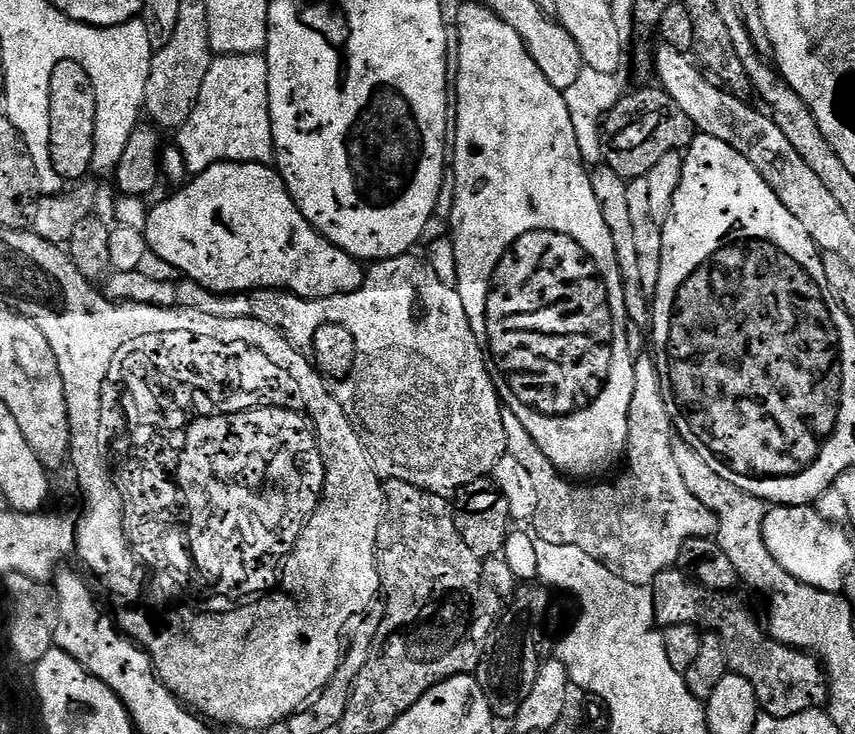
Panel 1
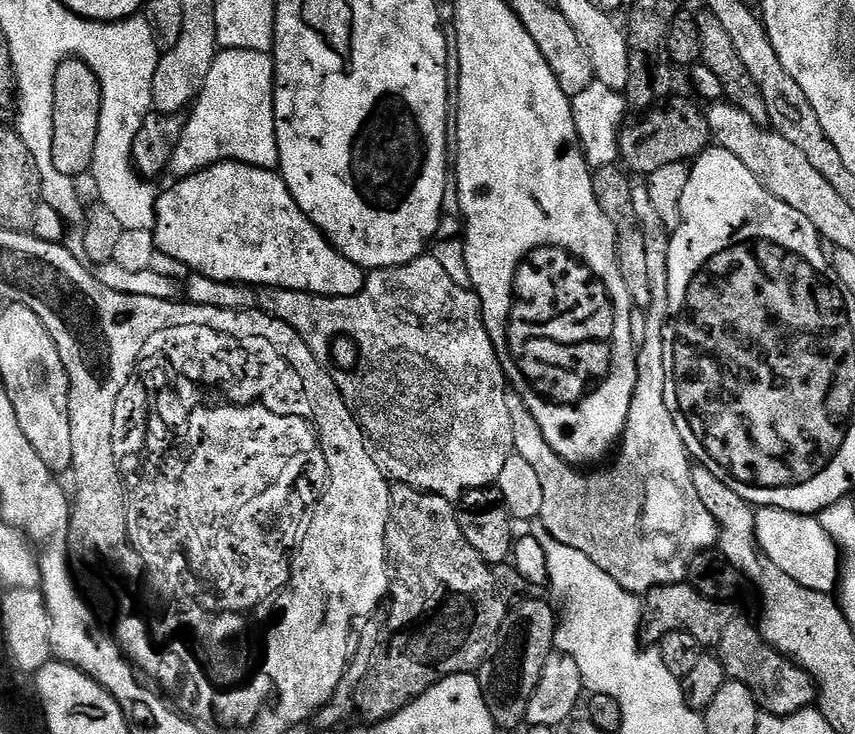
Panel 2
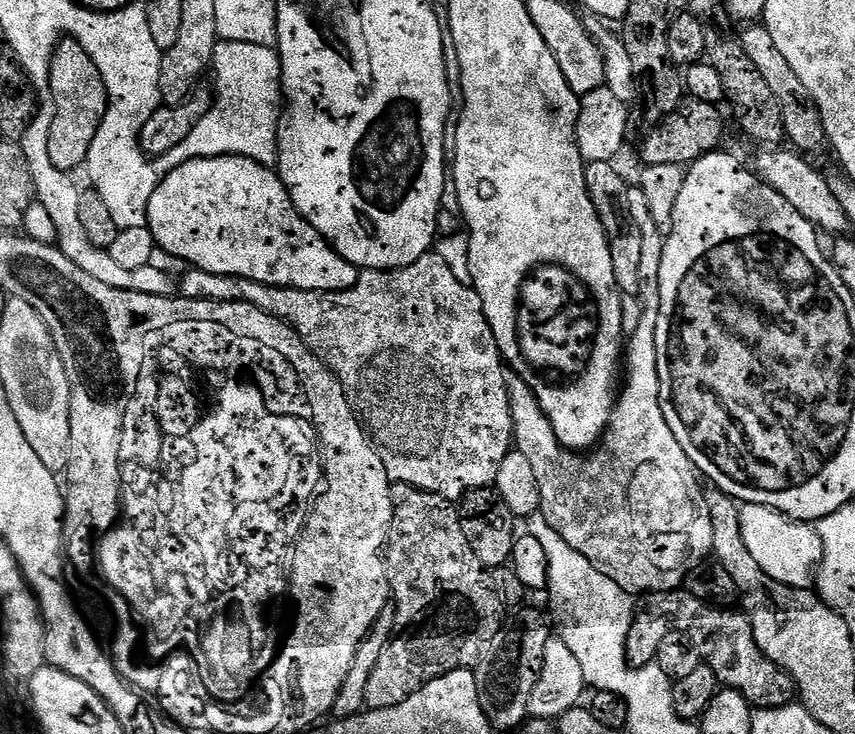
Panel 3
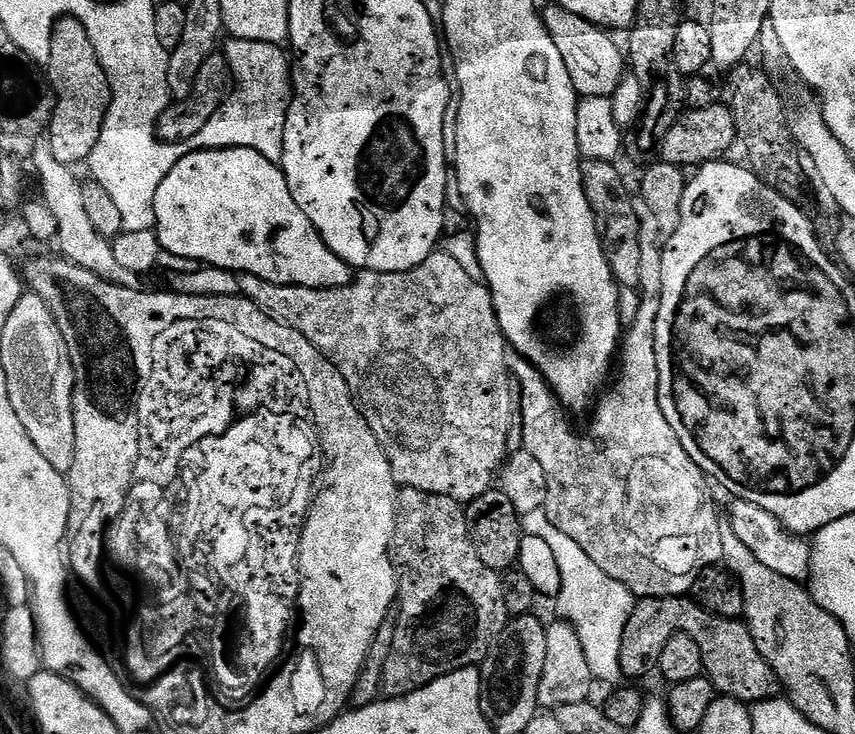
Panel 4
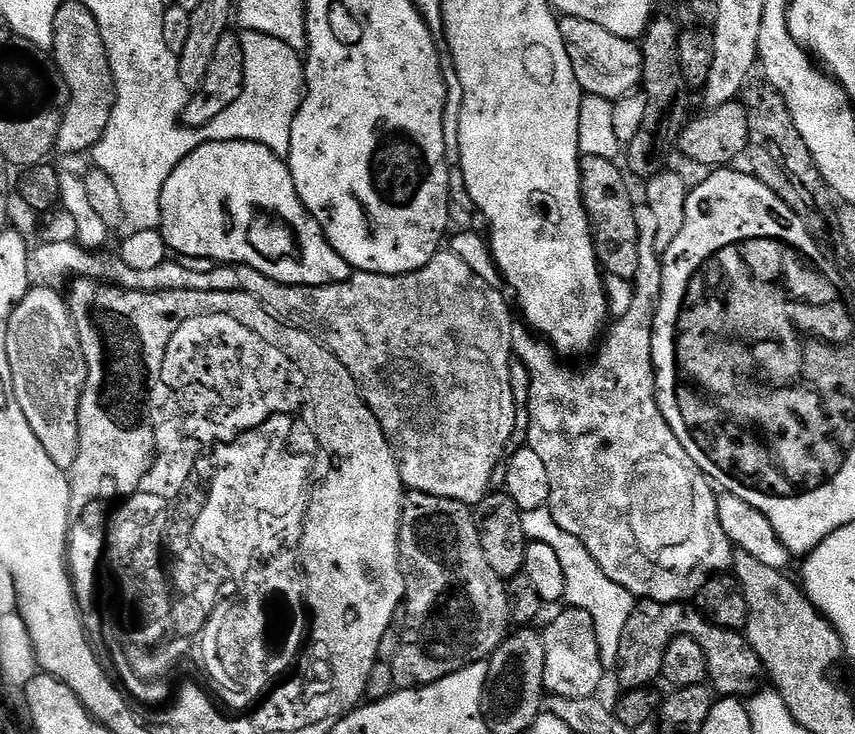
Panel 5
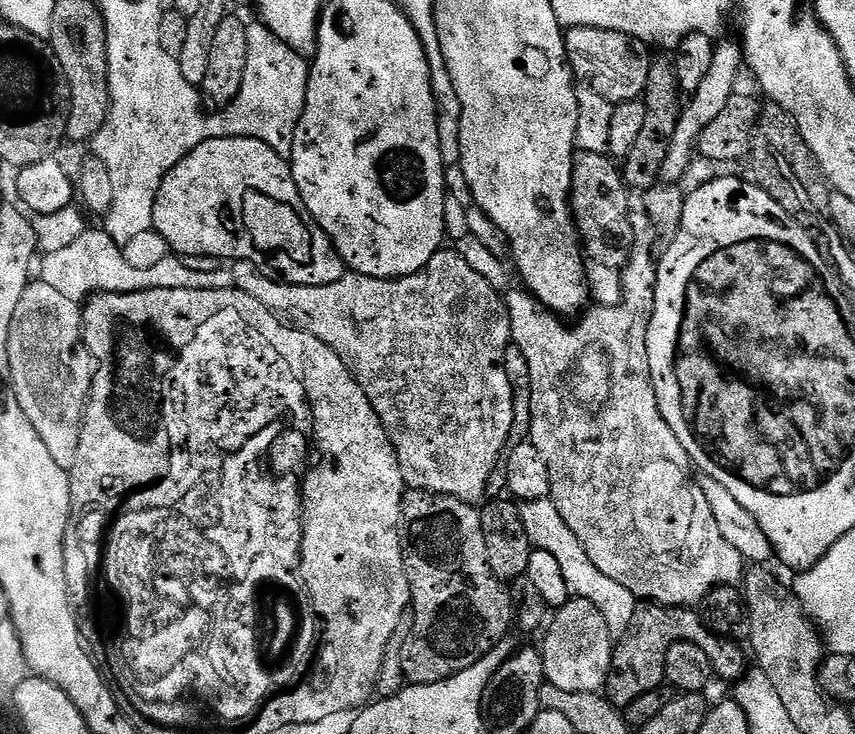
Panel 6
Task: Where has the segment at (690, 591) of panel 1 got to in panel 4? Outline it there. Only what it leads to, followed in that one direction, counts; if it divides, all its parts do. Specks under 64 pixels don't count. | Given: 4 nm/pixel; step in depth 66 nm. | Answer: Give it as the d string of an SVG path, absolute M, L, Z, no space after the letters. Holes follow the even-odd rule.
M645 596L632 605L630 618L624 622L620 674L636 682L639 676L655 669L660 663L662 646L674 638L676 632L685 632L698 642L702 662L709 680L718 682L720 696L729 696L749 706L781 695L780 680L762 658L747 623L743 619L731 620L710 614L701 604L688 596Z

